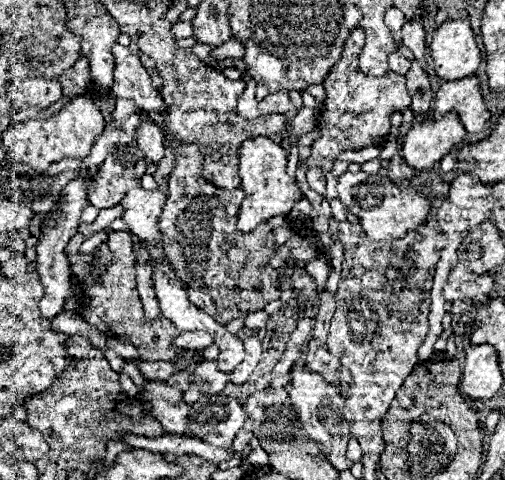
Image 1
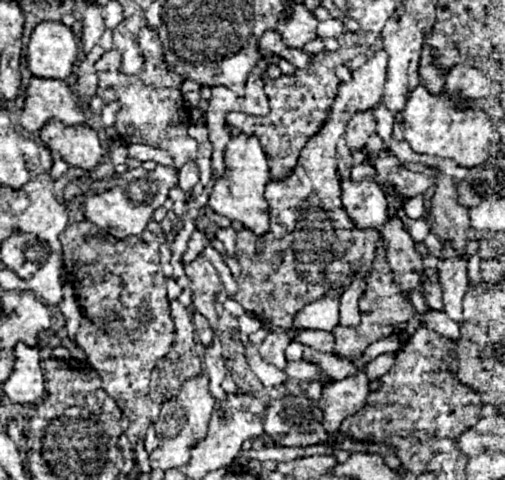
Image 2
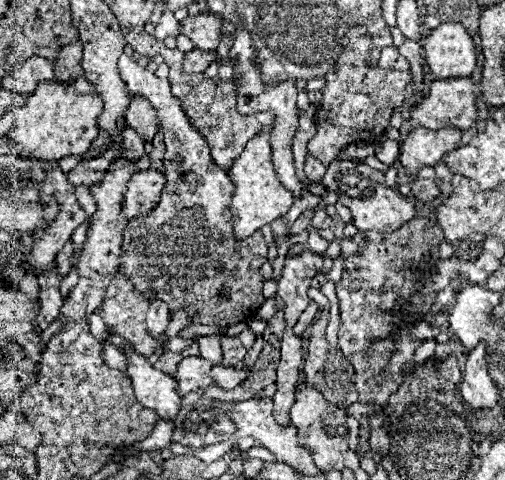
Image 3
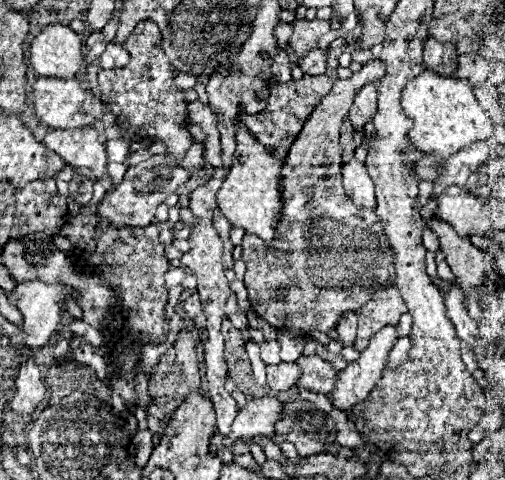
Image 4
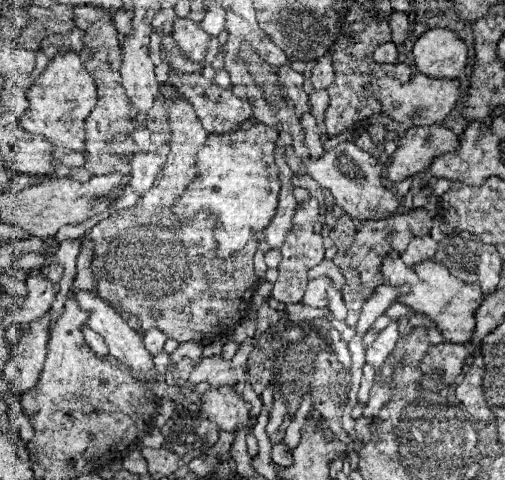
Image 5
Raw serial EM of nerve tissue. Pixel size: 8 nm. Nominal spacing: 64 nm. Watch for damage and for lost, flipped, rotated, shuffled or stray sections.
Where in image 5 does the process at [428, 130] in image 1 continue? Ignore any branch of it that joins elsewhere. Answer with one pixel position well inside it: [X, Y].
[420, 147]

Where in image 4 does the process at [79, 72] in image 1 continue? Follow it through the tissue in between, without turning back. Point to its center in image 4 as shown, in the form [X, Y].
[439, 58]

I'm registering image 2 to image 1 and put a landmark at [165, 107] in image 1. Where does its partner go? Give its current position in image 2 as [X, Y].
[339, 107]

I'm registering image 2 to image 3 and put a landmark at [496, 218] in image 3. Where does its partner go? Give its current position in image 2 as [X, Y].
[8, 218]

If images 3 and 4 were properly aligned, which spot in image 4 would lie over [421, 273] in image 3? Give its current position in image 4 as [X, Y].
[83, 273]

